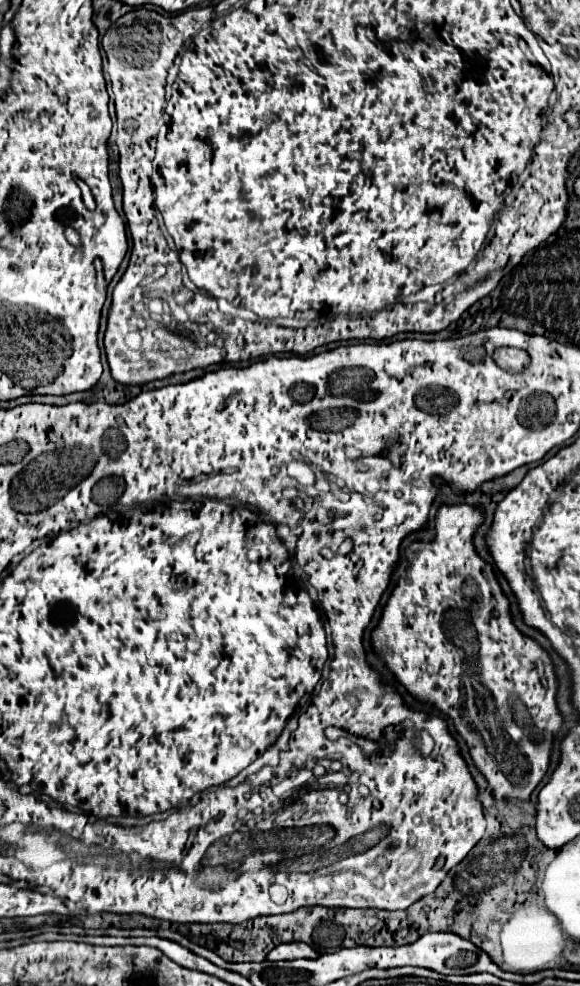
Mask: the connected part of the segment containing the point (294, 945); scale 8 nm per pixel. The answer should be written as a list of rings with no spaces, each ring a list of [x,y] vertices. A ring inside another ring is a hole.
[[[291,942],[291,944],[279,944],[275,950],[269,952],[267,960],[299,960],[299,958],[319,958],[319,952],[313,950],[305,942]]]

